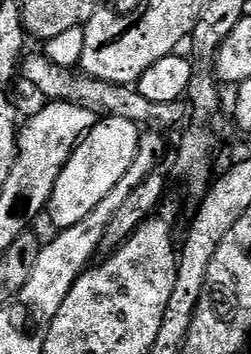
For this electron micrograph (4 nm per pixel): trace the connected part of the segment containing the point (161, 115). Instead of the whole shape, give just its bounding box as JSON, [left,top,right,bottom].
[22,52,190,132]

